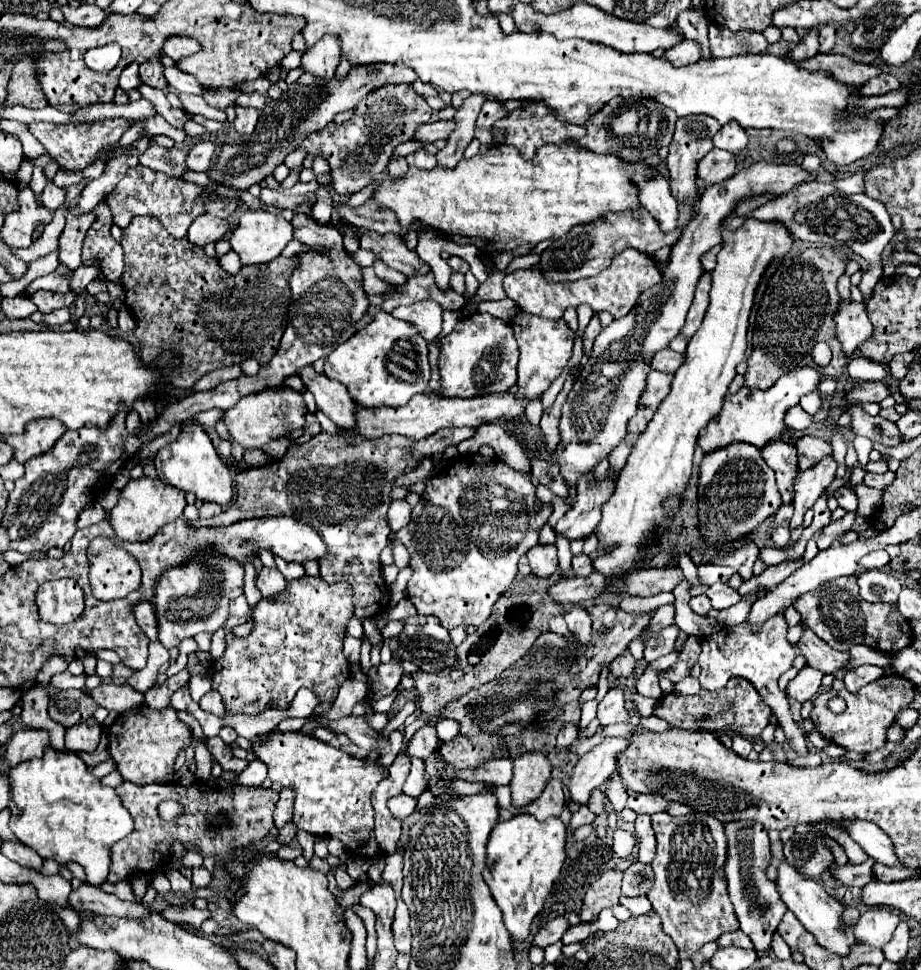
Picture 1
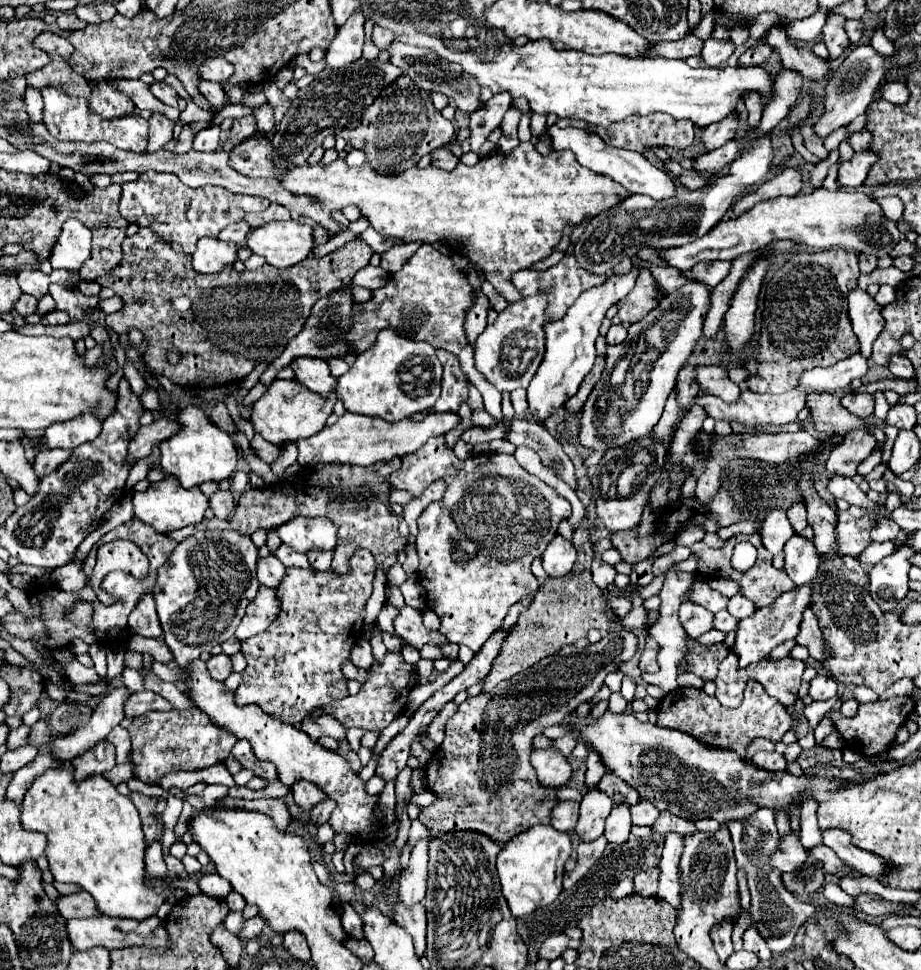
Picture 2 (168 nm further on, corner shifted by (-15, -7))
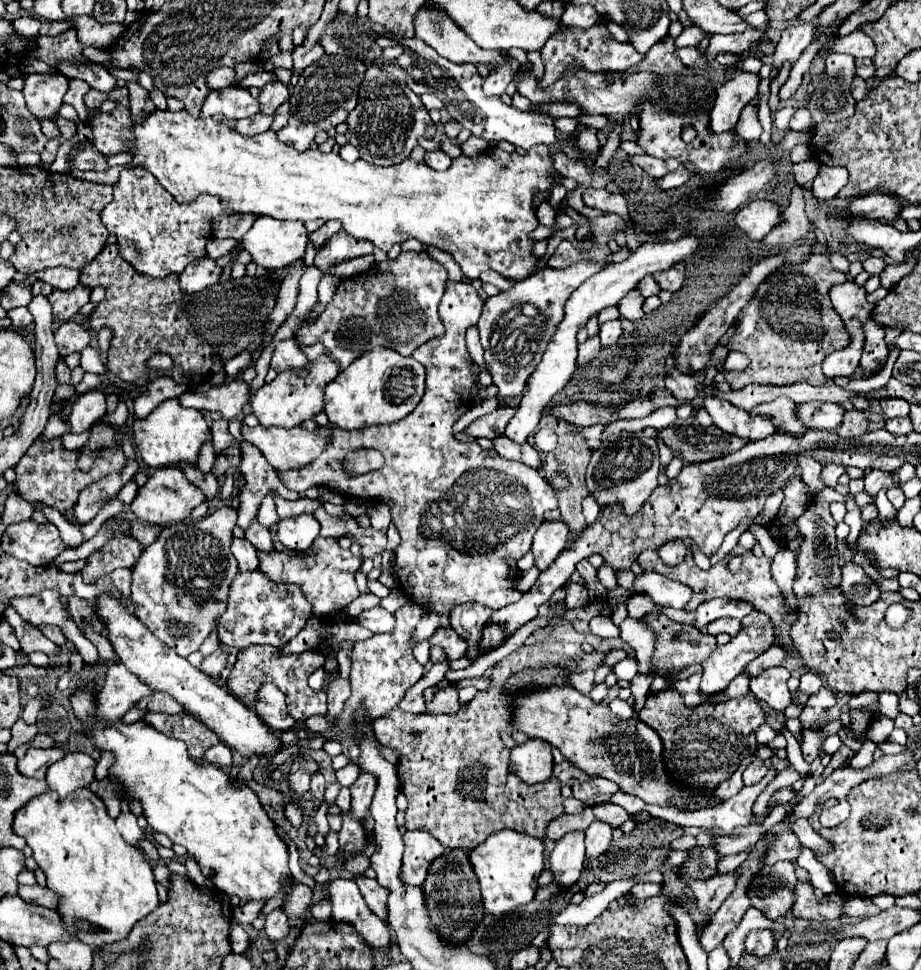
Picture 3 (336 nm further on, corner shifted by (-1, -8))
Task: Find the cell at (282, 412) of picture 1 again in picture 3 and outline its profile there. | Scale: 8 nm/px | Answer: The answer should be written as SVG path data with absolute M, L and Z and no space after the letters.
M322 354L320 362L310 362L306 378L298 378L294 376L294 372L282 372L252 396L250 400L252 412L262 426L280 426L280 428L300 426L304 420L310 420L322 412L324 386L332 382L338 376L338 372L340 372L338 364L328 354Z

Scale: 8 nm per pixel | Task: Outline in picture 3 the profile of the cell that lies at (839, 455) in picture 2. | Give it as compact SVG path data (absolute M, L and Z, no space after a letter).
M852 410L844 414L844 420L836 428L836 432L846 438L858 438L866 432L866 428L868 428L868 418L860 410Z

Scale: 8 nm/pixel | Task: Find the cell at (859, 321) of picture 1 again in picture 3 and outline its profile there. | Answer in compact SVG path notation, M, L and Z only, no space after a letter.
M846 280L844 284L836 284L830 288L830 300L838 316L846 320L862 320L866 322L872 312L872 304L866 300L866 292L862 286L856 286L854 280Z

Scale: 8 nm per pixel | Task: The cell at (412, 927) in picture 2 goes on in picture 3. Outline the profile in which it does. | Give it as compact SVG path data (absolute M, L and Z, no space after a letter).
M358 876L356 884L368 904L368 908L382 920L388 918L388 908L386 908L386 900L388 900L388 888L380 886L378 880L368 880L366 876Z

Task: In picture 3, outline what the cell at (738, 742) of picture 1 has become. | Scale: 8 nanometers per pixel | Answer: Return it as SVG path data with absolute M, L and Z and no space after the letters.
M756 758L746 770L744 770L744 786L752 786L752 784L756 784L756 782L760 782L764 776L766 776L766 772L768 772L768 766L766 766L766 762L764 760L760 760L760 758Z

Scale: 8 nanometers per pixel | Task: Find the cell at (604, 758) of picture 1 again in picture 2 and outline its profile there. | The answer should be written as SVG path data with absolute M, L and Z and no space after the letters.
M598 789L584 795L580 803L580 819L576 823L576 833L580 841L596 841L604 833L604 821L612 809L612 799Z

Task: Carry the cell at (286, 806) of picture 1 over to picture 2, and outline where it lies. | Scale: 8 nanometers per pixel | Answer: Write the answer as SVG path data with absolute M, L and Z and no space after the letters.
M306 779L292 783L292 795L304 811L310 811L314 805L318 805L326 797L324 791L320 787L316 787L316 783L310 783Z

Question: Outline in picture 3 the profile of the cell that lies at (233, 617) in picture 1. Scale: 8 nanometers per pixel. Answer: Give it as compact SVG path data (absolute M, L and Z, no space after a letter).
M260 570L238 572L236 580L230 586L228 608L220 618L218 638L222 644L234 648L246 648L250 644L268 644L280 648L304 628L308 618L310 604L306 602L300 588L292 584L270 582Z

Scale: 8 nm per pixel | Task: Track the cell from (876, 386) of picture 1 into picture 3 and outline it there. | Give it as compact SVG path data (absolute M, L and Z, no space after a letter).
M832 402L798 404L798 416L808 428L834 430L842 422L844 414L846 414L846 410L840 404L832 404Z

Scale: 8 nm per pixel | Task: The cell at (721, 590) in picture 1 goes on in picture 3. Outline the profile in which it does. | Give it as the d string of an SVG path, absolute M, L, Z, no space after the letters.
M644 572L640 578L636 578L634 582L634 592L648 592L652 596L652 600L660 606L670 606L670 608L684 608L692 594L690 588L686 588L686 584L678 584L676 580L668 580L666 576L658 574L658 572Z

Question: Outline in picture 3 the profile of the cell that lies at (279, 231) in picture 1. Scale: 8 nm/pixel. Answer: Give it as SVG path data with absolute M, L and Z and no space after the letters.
M258 216L242 238L242 246L252 260L268 270L286 268L296 258L302 258L306 242L308 232L302 222L274 220L270 216Z

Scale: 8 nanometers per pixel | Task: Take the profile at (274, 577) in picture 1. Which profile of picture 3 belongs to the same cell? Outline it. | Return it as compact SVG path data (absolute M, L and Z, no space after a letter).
M234 538L230 550L236 556L242 572L254 572L254 568L258 568L258 550L248 540Z

